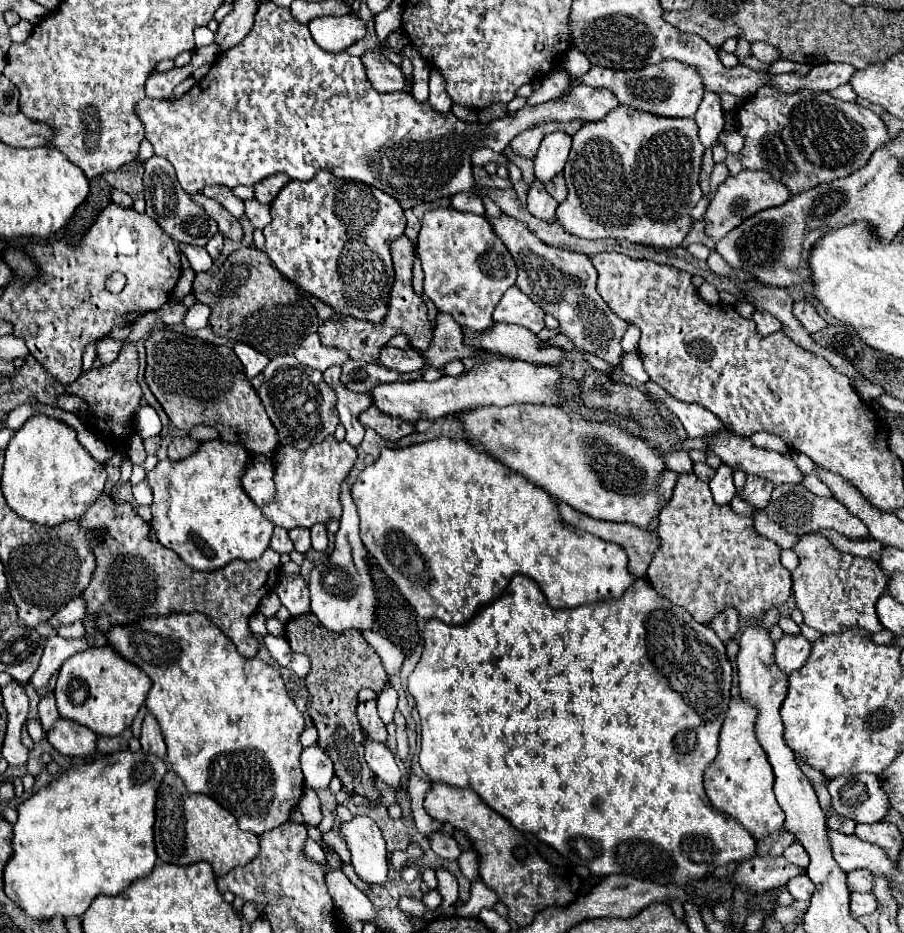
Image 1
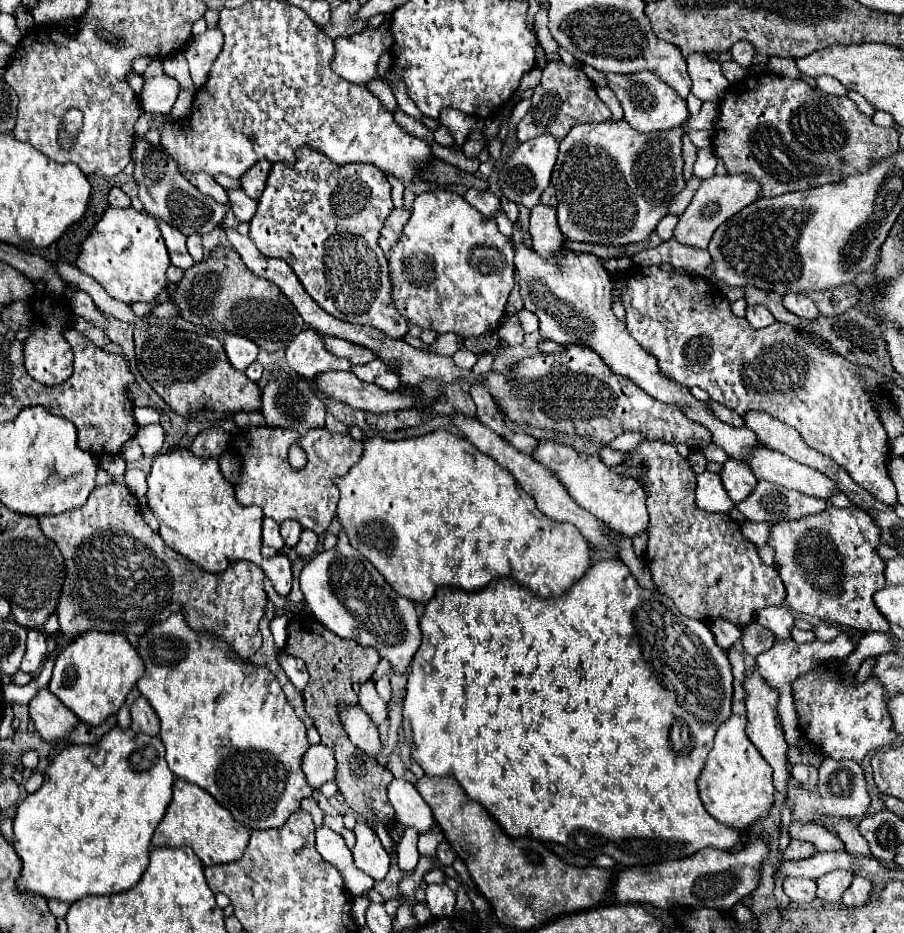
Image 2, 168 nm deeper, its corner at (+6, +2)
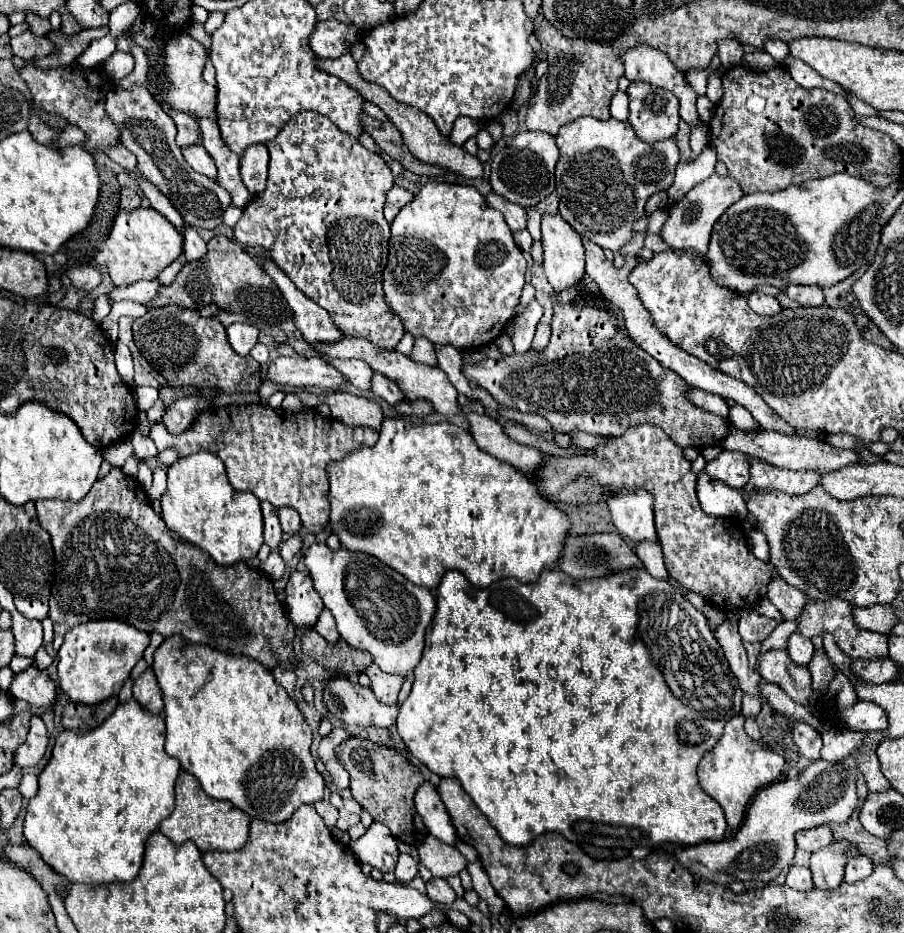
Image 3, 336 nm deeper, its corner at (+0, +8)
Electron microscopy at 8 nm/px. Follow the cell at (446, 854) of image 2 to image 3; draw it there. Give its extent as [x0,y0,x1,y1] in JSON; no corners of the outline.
[419,836,467,878]

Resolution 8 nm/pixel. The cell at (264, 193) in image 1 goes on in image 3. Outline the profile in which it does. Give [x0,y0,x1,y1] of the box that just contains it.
[239,144,269,194]

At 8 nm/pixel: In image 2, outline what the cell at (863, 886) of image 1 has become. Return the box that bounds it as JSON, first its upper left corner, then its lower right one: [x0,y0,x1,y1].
[817,870,855,902]

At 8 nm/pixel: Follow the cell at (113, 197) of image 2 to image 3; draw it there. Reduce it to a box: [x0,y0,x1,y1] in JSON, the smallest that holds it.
[119,188,141,210]

